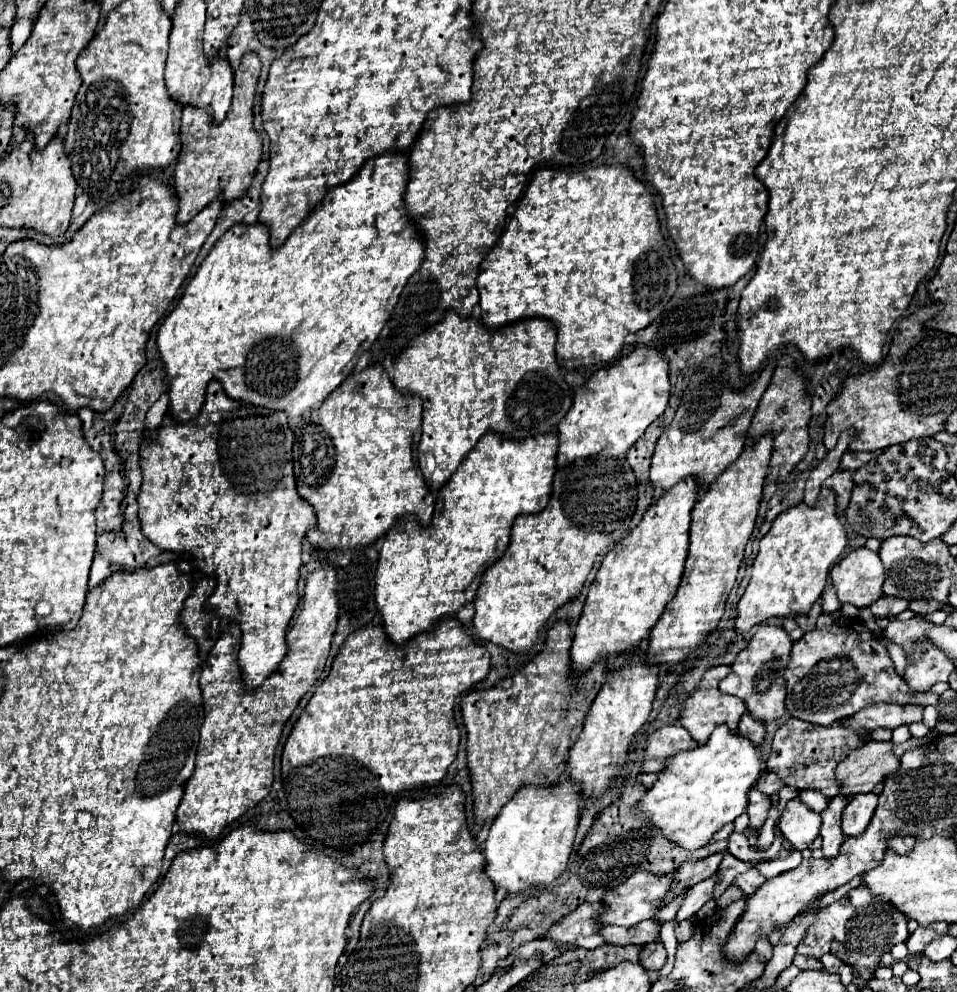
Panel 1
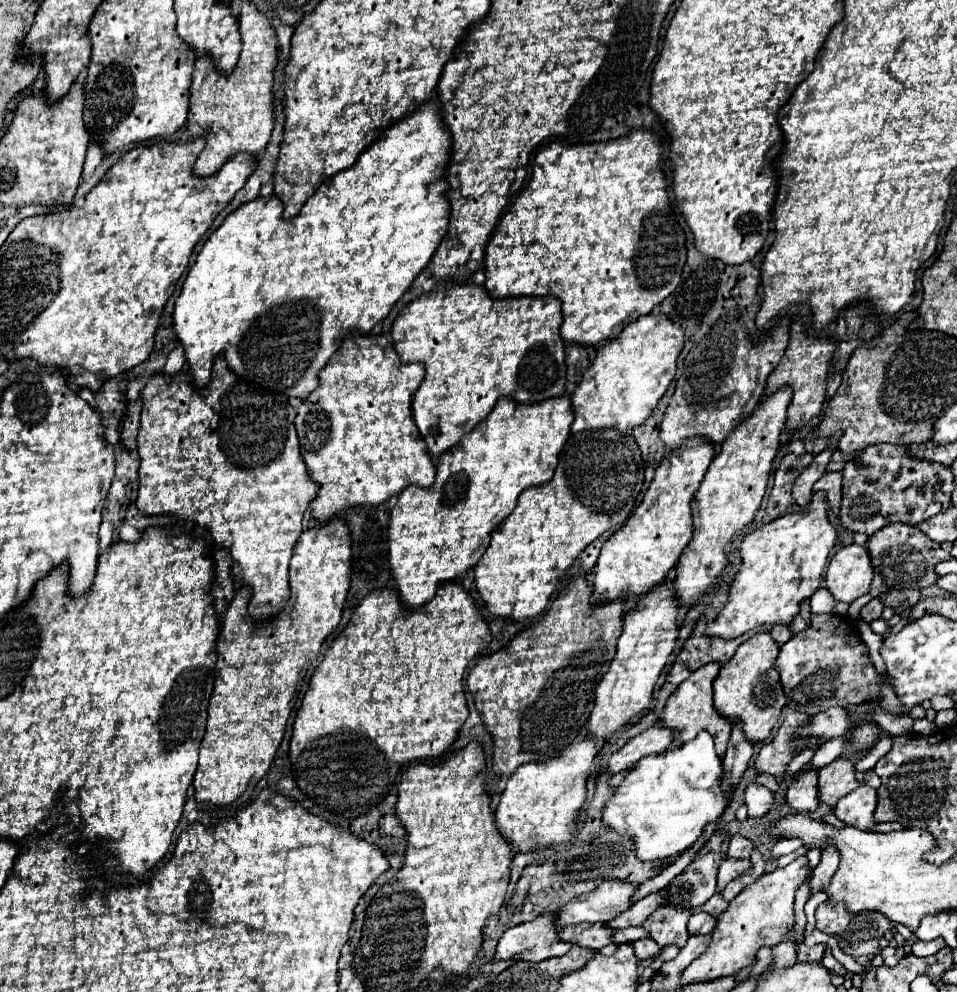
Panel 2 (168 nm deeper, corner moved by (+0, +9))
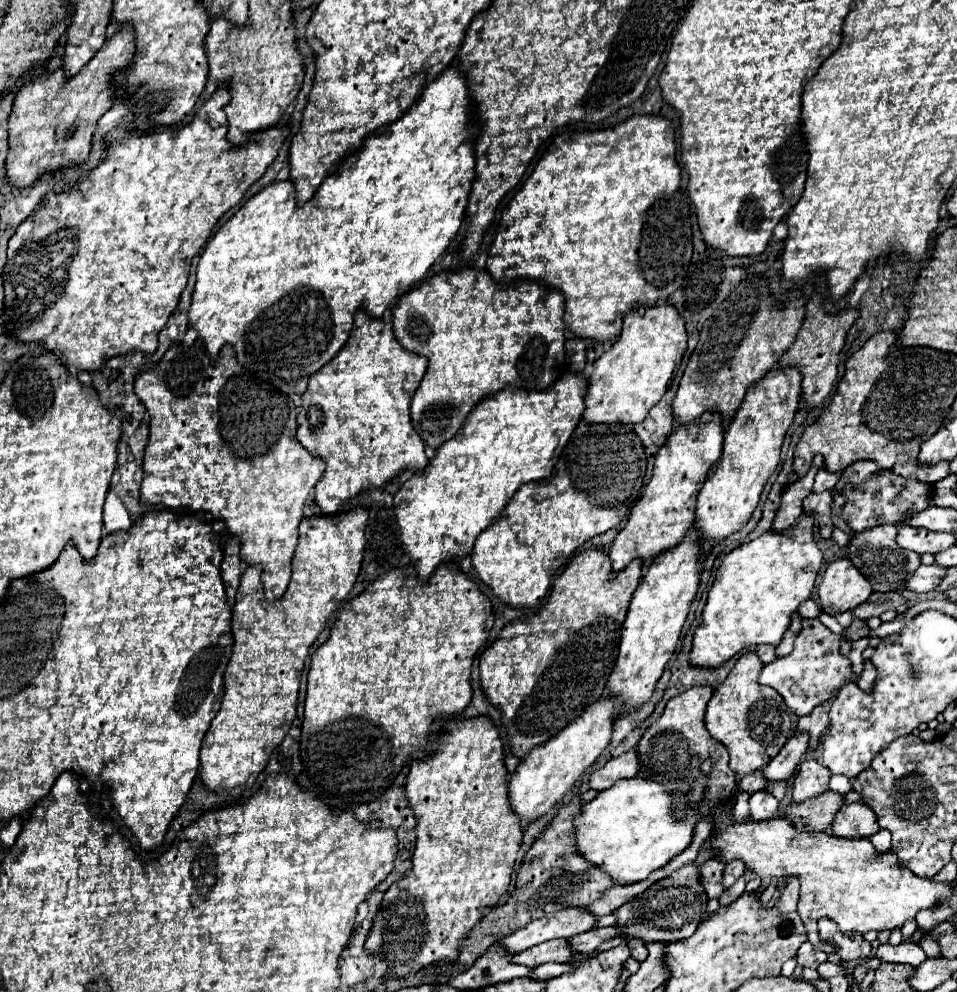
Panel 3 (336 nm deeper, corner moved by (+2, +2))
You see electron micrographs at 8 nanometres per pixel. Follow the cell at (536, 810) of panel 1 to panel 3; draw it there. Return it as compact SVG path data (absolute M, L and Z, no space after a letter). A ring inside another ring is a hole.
M610 698L598 700L594 708L586 710L566 732L560 732L550 740L550 744L542 744L542 748L534 748L530 756L526 756L516 772L508 780L508 800L512 812L520 818L526 828L546 812L550 812L576 784L576 780L594 764L594 760L604 752L612 738L612 720L614 720L614 702Z

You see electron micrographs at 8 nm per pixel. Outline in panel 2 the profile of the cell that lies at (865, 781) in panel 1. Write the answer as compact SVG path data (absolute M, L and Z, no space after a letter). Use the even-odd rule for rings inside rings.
M836 759L830 765L822 767L818 771L818 789L820 789L820 799L822 803L834 807L840 797L850 793L852 789L860 787L856 781L856 771L854 763L848 759Z

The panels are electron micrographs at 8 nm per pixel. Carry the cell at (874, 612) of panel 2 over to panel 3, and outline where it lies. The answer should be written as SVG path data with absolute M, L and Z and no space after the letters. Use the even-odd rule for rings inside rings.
M854 618L852 620L852 624L848 626L848 638L854 642L854 640L860 640L860 638L864 638L864 636L868 636L868 632L870 632L870 628L868 628L868 624L864 622L864 620L858 620L858 618Z

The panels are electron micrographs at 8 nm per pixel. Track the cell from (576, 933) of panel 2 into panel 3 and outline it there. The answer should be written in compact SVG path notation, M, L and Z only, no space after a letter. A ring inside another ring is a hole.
M548 940L534 948L528 948L526 952L516 954L514 962L534 968L544 962L572 962L574 956L576 956L576 952L572 950L568 940Z

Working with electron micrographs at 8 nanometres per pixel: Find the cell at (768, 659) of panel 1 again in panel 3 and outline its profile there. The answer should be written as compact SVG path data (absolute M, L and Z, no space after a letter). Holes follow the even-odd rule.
M756 650L742 654L728 678L714 690L704 720L708 732L728 748L730 768L740 778L766 766L790 738L790 714L784 698L774 688L758 684L762 668Z

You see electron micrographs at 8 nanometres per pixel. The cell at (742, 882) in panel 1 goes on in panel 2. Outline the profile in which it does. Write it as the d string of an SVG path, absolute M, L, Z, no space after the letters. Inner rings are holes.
M726 857L720 863L720 871L718 871L718 891L722 891L726 887L726 883L730 883L732 879L736 879L748 867L750 867L748 859L730 859L730 857Z

